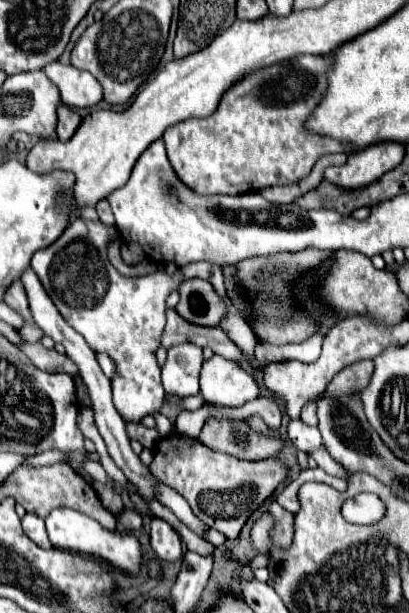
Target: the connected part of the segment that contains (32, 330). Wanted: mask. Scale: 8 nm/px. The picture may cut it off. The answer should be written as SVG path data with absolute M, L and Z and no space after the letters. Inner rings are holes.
M25 323L25 325L18 330L25 342L34 343L39 341L42 336L42 330L35 323Z

